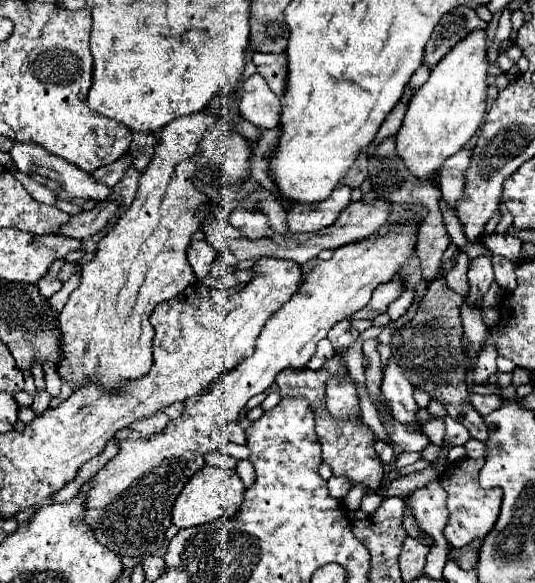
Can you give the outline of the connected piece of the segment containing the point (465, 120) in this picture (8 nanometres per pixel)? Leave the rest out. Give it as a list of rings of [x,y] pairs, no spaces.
[[[486,32],[470,34],[464,42],[458,42],[434,68],[428,78],[428,82],[414,92],[414,96],[408,102],[408,110],[404,114],[402,126],[396,134],[396,156],[404,162],[404,166],[412,172],[416,178],[432,178],[442,164],[454,156],[480,128],[482,114],[486,112]]]

